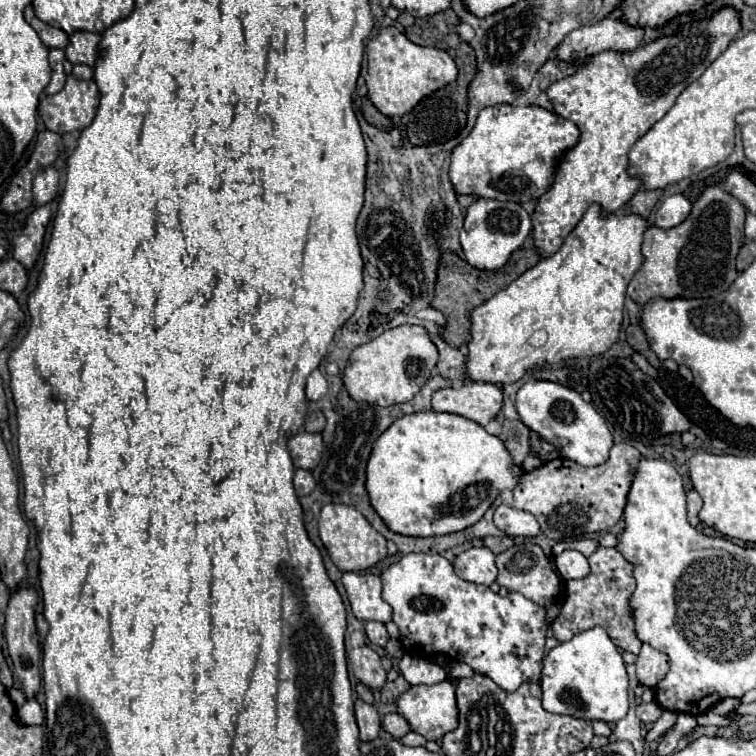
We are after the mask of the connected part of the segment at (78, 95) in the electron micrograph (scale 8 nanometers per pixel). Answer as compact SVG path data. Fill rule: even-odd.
M67 77L65 87L55 95L45 95L39 103L39 117L53 133L69 133L85 129L99 103L99 89L95 81L81 81Z

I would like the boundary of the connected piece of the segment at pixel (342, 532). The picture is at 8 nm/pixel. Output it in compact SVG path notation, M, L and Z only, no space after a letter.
M331 503L325 505L321 509L319 515L319 537L331 557L331 561L335 563L335 567L343 573L347 571L367 571L373 565L377 565L379 561L383 561L387 557L387 547L385 547L385 537L381 537L369 523L367 519L349 505L339 505L339 503Z

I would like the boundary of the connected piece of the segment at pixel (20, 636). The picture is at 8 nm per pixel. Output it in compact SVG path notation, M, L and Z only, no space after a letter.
M21 587L9 597L7 607L7 621L5 621L5 641L9 649L9 657L13 661L15 675L21 683L21 689L27 699L33 699L41 689L41 647L39 647L39 635L35 629L35 605L37 605L37 591Z

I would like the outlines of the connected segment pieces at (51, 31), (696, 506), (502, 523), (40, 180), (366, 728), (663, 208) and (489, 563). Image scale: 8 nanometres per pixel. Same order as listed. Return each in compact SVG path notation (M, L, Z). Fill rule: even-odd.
M31 5L25 7L25 21L37 31L37 35L41 37L41 41L43 41L47 47L59 47L59 49L63 49L63 47L67 45L67 33L61 31L61 29L51 27L51 25L47 25L47 23L43 23L41 19L37 19Z
M689 491L689 493L687 493L687 521L689 521L689 525L693 525L693 527L699 525L697 513L699 513L699 509L701 509L701 505L703 505L703 501L701 501L701 497L697 495L697 491Z
M507 505L497 507L495 525L509 537L537 537L541 533L539 523L531 513Z
M47 167L39 171L33 179L33 199L35 205L45 205L49 203L59 191L59 173L53 167Z
M355 701L355 719L361 731L361 741L373 741L381 731L381 717L373 705L367 705L365 701Z
M671 195L659 205L655 213L655 225L663 229L675 227L687 219L689 211L691 211L691 203L683 195Z
M471 547L459 553L453 567L455 567L455 573L469 583L491 585L497 577L495 555L487 547Z

